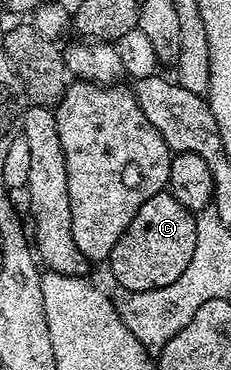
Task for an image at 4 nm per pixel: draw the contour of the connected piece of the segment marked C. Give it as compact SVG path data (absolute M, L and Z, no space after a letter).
M170 192L155 194L138 208L134 220L130 220L130 228L122 232L106 262L112 265L112 274L121 291L137 294L161 290L174 284L174 280L186 272L186 264L190 264L190 256L194 256L195 243L196 218L193 211L182 208Z

